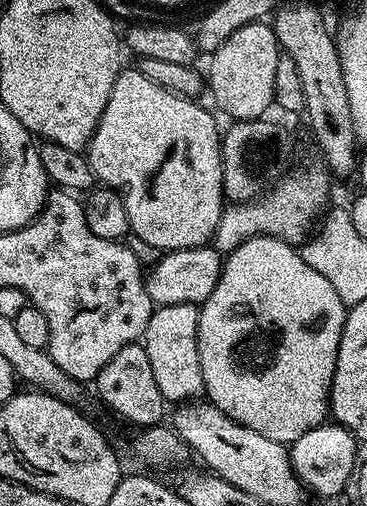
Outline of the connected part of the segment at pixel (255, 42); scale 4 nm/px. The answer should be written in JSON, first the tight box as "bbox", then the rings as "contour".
{"bbox":[208,22,280,120],"contour":[[[257,22],[240,26],[238,30],[226,42],[224,42],[209,57],[210,76],[208,72],[208,96],[214,99],[213,107],[219,113],[230,116],[235,120],[261,120],[267,115],[266,112],[274,104],[274,87],[276,86],[276,62],[280,55],[278,39],[273,27],[266,22]]]}

